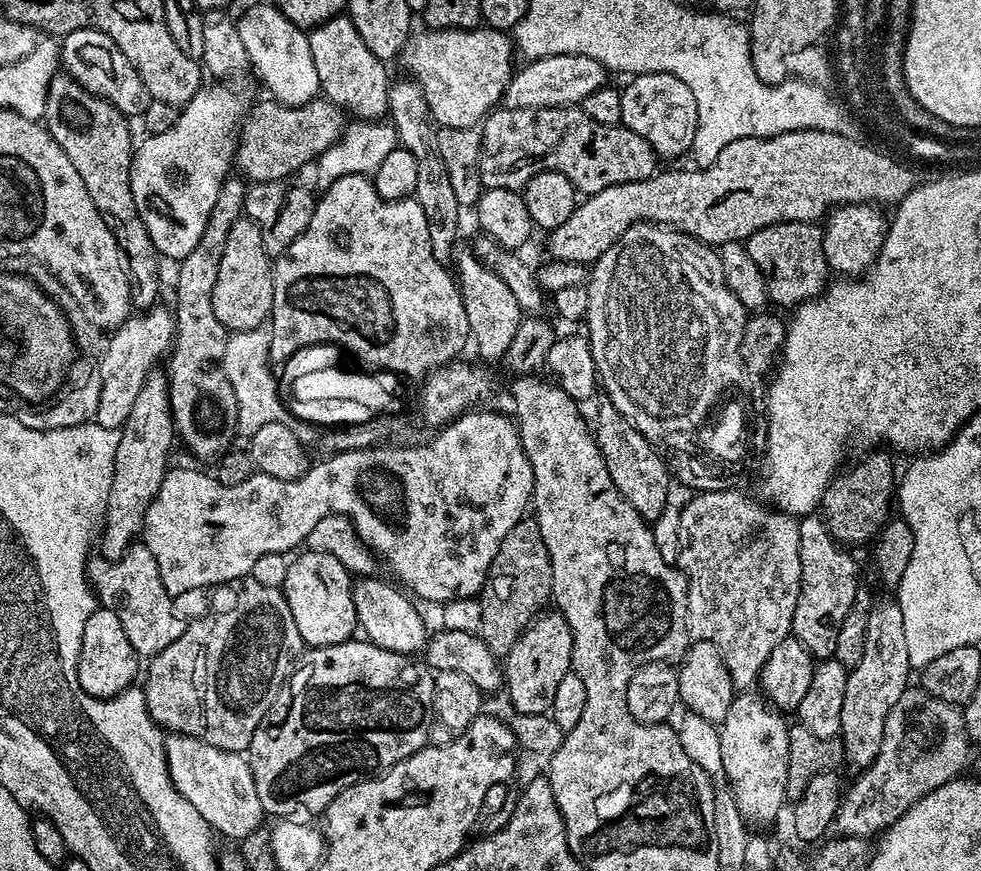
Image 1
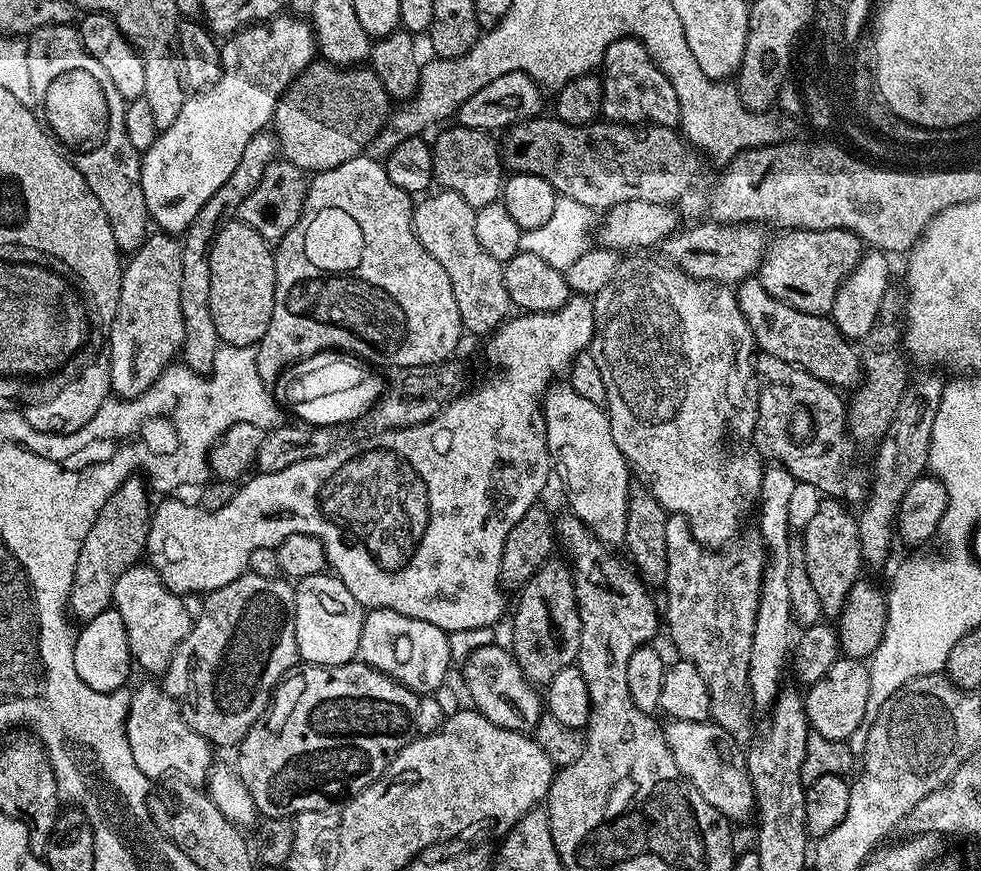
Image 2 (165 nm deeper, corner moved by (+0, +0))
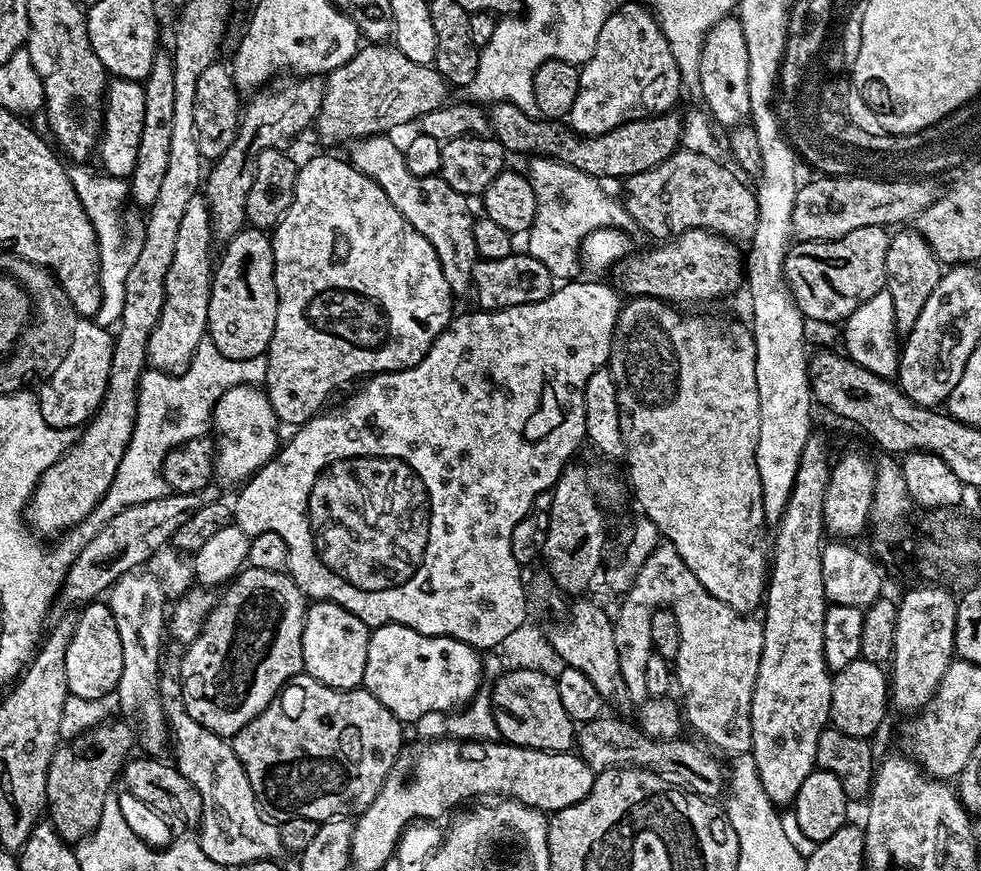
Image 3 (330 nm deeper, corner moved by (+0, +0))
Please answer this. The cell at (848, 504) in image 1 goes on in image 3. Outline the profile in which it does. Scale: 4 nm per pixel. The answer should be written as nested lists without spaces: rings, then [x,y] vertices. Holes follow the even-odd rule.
[[[896,230],[891,233],[886,250],[886,270],[888,278],[886,291],[894,301],[894,318],[897,333],[907,334],[914,330],[914,322],[918,322],[918,314],[922,314],[922,306],[934,294],[934,286],[938,286],[942,275],[940,259],[932,252],[930,242],[922,238],[922,234],[915,230]]]

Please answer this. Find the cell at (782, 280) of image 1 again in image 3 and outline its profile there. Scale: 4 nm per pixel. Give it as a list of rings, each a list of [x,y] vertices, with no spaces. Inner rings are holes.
[[[862,226],[858,230],[850,230],[837,240],[809,240],[796,242],[788,249],[784,264],[784,281],[792,291],[794,302],[800,307],[802,315],[809,321],[821,320],[824,324],[843,322],[848,319],[866,298],[874,298],[874,294],[885,291],[888,271],[886,270],[886,250],[890,232],[887,227]]]

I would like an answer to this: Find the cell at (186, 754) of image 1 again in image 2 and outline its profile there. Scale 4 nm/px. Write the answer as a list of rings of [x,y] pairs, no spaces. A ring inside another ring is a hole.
[[[159,683],[140,684],[136,692],[134,688],[131,697],[127,716],[127,740],[138,768],[150,780],[178,773],[187,784],[196,787],[203,785],[214,766],[214,750],[209,741],[185,722],[181,711],[172,712],[173,697]]]

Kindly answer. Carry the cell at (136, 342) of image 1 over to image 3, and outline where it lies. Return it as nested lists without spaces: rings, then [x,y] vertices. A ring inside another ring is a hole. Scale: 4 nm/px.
[[[197,194],[190,198],[182,213],[178,242],[174,242],[174,262],[170,262],[170,274],[166,274],[166,298],[162,314],[148,339],[148,364],[155,371],[167,372],[169,376],[182,375],[194,358],[194,350],[198,350],[198,342],[205,339],[214,271],[212,247],[214,241],[208,202],[203,195]]]

